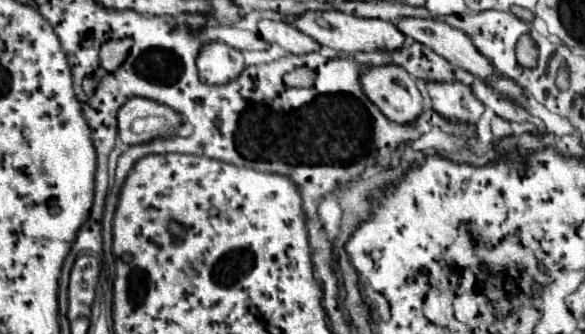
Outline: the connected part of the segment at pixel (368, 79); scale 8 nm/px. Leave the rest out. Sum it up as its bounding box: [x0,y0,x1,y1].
[360,64,422,124]

